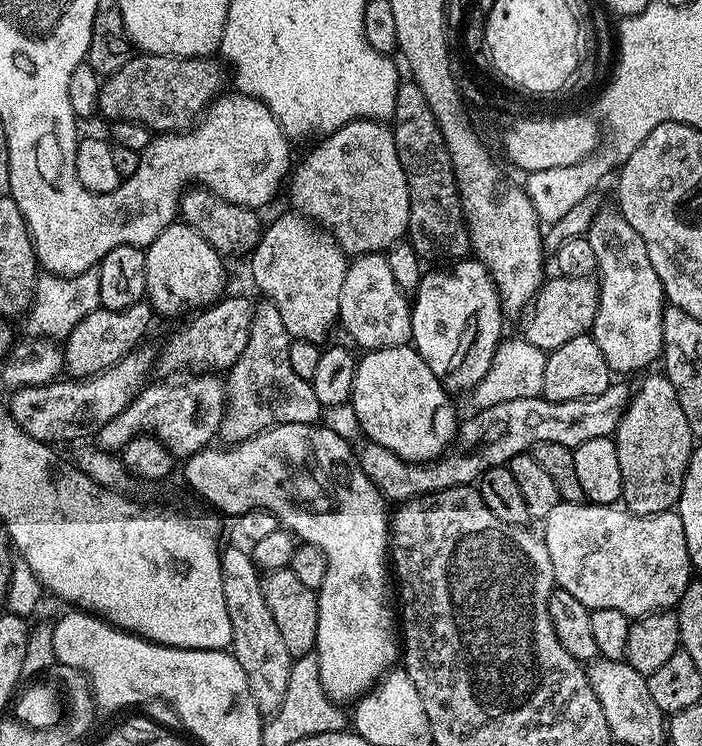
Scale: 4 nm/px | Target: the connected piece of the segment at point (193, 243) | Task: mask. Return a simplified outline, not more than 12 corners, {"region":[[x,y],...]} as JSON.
{"region":[[174,222],[144,254],[147,303],[172,316],[221,295],[224,264]]}

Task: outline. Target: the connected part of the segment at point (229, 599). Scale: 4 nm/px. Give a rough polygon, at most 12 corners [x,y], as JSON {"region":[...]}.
{"region":[[245,549],[220,554],[230,651],[261,717],[282,706],[294,658]]}

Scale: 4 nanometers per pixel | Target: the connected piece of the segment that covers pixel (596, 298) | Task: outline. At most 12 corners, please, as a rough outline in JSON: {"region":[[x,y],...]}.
{"region":[[545,279],[522,339],[552,352],[591,333],[600,285]]}

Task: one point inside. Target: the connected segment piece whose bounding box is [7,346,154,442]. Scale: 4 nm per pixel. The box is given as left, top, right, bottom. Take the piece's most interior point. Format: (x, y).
(67, 409)

